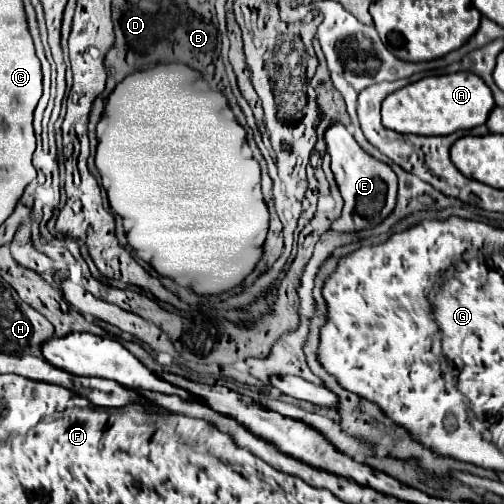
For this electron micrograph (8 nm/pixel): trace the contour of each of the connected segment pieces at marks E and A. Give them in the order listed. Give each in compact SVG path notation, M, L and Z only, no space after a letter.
M339 123L327 129L325 141L327 141L327 151L331 155L333 175L345 199L343 215L331 225L331 229L337 233L355 233L355 231L363 231L363 229L371 229L379 225L387 215L391 215L391 211L397 205L397 175L393 173L389 165L365 153L357 145L353 135Z
M459 71L451 75L425 77L409 87L403 87L391 93L383 101L383 125L397 133L413 135L449 135L453 131L467 131L477 125L483 125L493 111L493 95L477 75L469 71Z

